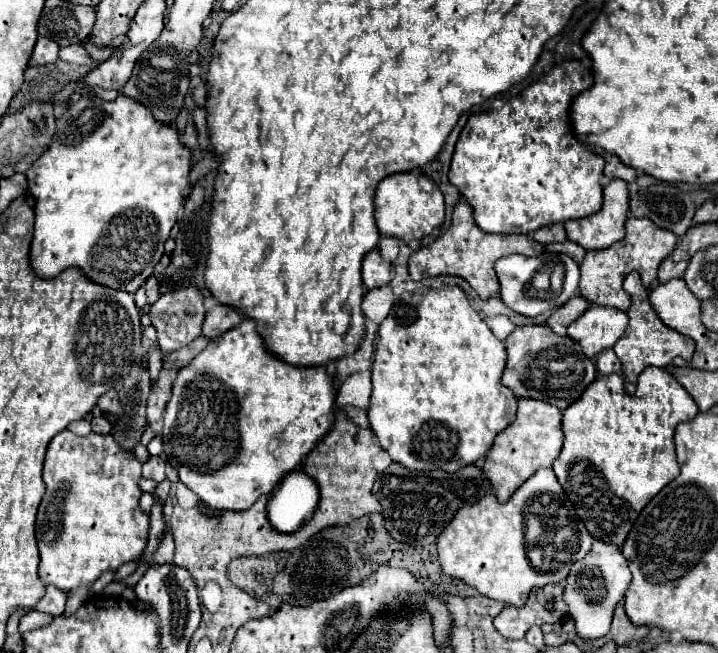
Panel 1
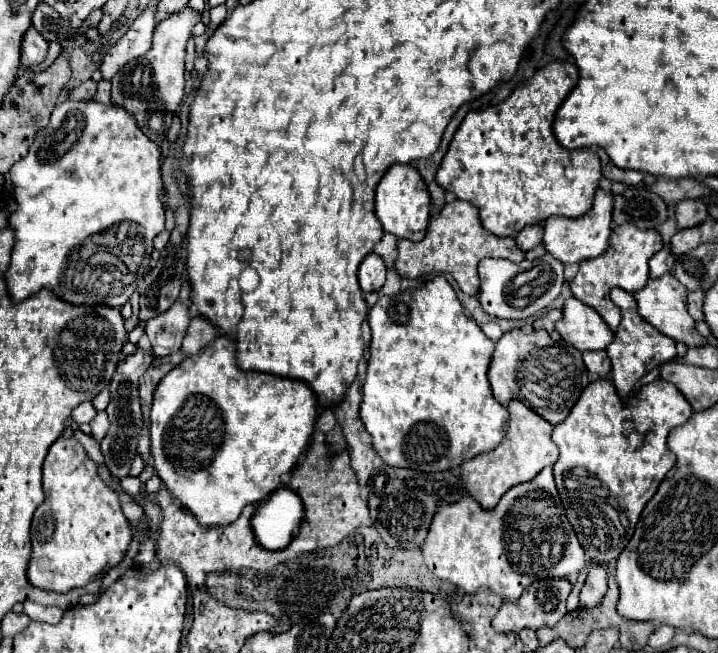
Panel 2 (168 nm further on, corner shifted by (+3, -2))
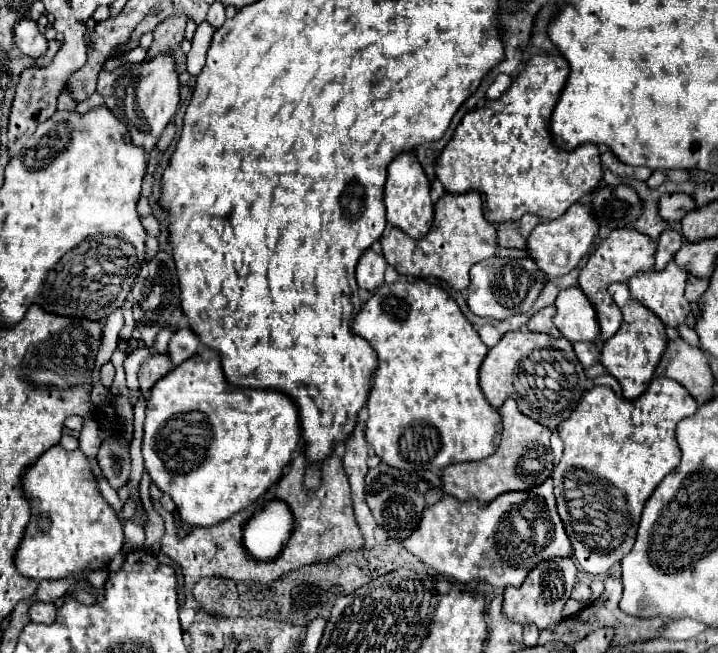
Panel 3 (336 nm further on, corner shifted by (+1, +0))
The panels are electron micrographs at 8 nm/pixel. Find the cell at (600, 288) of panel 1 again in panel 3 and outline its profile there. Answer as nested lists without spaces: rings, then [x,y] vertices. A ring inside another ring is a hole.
[[[623,227],[623,229],[611,231],[611,235],[607,239],[601,239],[597,249],[589,255],[589,261],[585,263],[585,267],[579,273],[579,287],[597,311],[597,319],[599,319],[599,327],[601,327],[599,343],[609,339],[611,335],[615,335],[617,329],[621,327],[621,321],[623,321],[621,309],[615,305],[613,297],[607,293],[607,287],[617,281],[629,281],[635,273],[653,271],[655,251],[657,251],[657,243],[651,237],[647,237],[645,233],[639,233],[637,229]]]

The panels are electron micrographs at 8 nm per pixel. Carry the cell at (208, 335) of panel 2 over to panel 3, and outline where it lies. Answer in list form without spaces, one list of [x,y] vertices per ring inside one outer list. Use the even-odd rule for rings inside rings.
[[[187,327],[187,329],[179,329],[179,331],[173,335],[167,353],[169,353],[173,365],[179,365],[179,363],[183,363],[185,359],[193,357],[199,345],[201,345],[199,337],[195,335],[193,329]]]

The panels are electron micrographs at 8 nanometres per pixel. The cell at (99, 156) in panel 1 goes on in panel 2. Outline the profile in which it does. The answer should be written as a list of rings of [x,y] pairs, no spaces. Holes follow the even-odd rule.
[[[65,101],[65,103],[57,105],[51,113],[49,125],[35,135],[35,141],[29,147],[29,153],[3,175],[5,185],[3,185],[1,205],[9,213],[7,227],[13,229],[13,233],[15,233],[11,263],[9,263],[9,269],[5,271],[5,283],[9,289],[9,297],[13,301],[23,301],[41,289],[49,289],[55,297],[59,297],[61,301],[67,301],[71,305],[121,307],[123,303],[127,303],[129,297],[137,289],[137,281],[145,275],[145,271],[149,271],[153,239],[165,227],[165,211],[163,211],[163,201],[161,201],[163,179],[161,179],[159,165],[161,165],[161,151],[159,151],[157,143],[153,143],[145,135],[141,135],[141,131],[137,131],[137,125],[133,123],[133,117],[125,115],[125,111],[121,111],[121,107],[103,105],[103,103],[95,103],[95,101],[89,101],[89,103]]]

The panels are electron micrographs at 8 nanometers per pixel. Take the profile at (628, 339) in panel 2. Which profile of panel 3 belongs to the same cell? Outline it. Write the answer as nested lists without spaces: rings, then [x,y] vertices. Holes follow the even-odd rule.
[[[611,283],[609,293],[623,311],[623,325],[619,331],[601,345],[601,363],[603,367],[619,381],[625,399],[639,397],[653,379],[655,367],[667,349],[667,331],[659,317],[655,317],[647,307],[635,301],[629,293],[627,283]]]

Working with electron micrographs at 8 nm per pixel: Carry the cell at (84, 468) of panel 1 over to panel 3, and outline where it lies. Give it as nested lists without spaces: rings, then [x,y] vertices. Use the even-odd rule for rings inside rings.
[[[55,445],[49,451],[45,451],[27,469],[23,477],[23,489],[27,499],[31,501],[33,513],[31,513],[31,521],[27,525],[23,543],[17,549],[15,565],[25,577],[31,577],[35,581],[57,581],[57,579],[79,577],[79,575],[87,575],[87,573],[103,569],[105,565],[113,561],[117,553],[121,553],[123,523],[117,519],[111,505],[103,499],[97,487],[97,477],[93,475],[89,459],[81,449],[67,451],[61,445]]]

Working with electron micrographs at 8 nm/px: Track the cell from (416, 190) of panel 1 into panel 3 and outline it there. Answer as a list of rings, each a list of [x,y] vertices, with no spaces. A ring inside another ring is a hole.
[[[401,153],[391,161],[385,181],[385,207],[387,207],[387,221],[393,227],[407,233],[409,237],[421,239],[429,233],[433,223],[433,201],[429,193],[429,179],[413,153]]]

